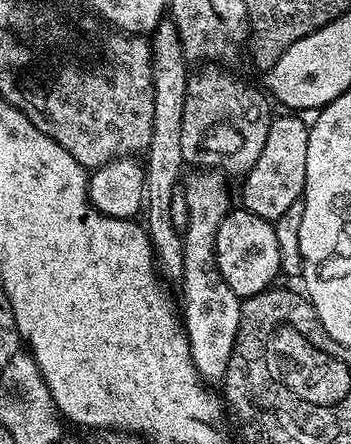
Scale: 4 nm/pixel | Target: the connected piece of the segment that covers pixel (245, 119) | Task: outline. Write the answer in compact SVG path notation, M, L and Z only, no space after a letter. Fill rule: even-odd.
M217 64L204 67L202 74L188 79L185 84L185 103L183 104L183 160L193 168L212 168L222 175L238 174L244 176L259 160L259 152L263 152L263 143L267 140L267 132L271 132L271 124L275 117L274 107L264 89L256 90L248 86L241 78L228 74L228 69Z

